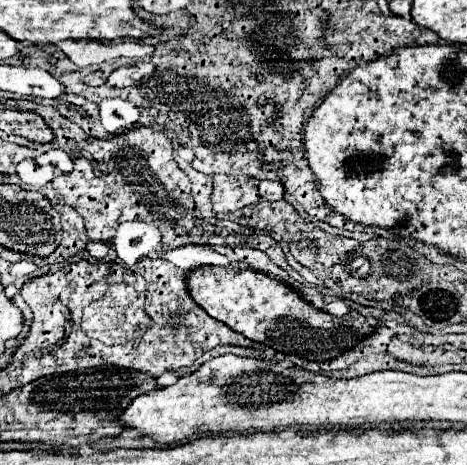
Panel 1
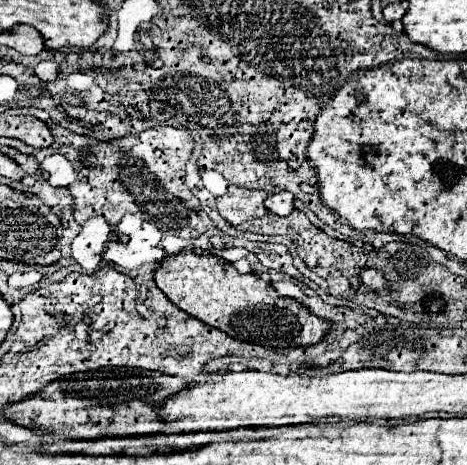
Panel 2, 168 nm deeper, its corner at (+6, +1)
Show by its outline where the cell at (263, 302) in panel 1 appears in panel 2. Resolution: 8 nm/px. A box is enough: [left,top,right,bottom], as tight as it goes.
[155,251,331,347]

